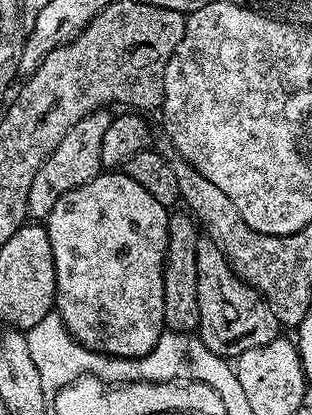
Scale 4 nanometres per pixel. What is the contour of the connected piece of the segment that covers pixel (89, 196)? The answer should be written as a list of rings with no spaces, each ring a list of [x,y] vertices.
[[[126,171],[100,172],[99,176],[89,183],[69,191],[65,195],[61,195],[61,199],[57,199],[53,211],[49,211],[49,215],[45,218],[49,244],[53,247],[53,267],[57,275],[54,312],[61,315],[65,327],[71,332],[75,341],[79,341],[95,353],[106,353],[110,357],[120,357],[122,359],[143,357],[149,351],[153,351],[157,339],[165,331],[162,315],[164,310],[162,269],[166,255],[168,216],[168,206],[162,205],[157,199],[153,199],[153,195],[149,195],[149,191],[145,191],[145,187],[141,187],[141,183],[135,183],[133,179],[129,179]]]

